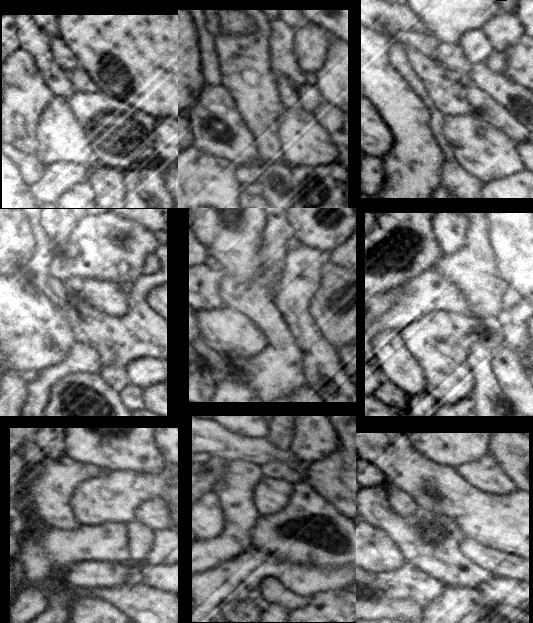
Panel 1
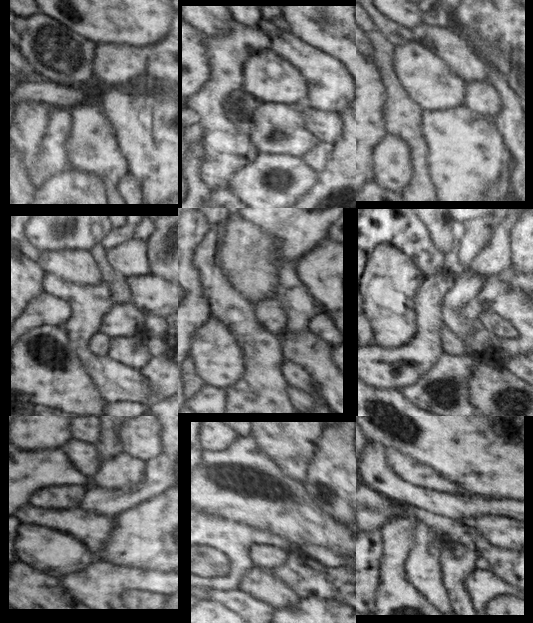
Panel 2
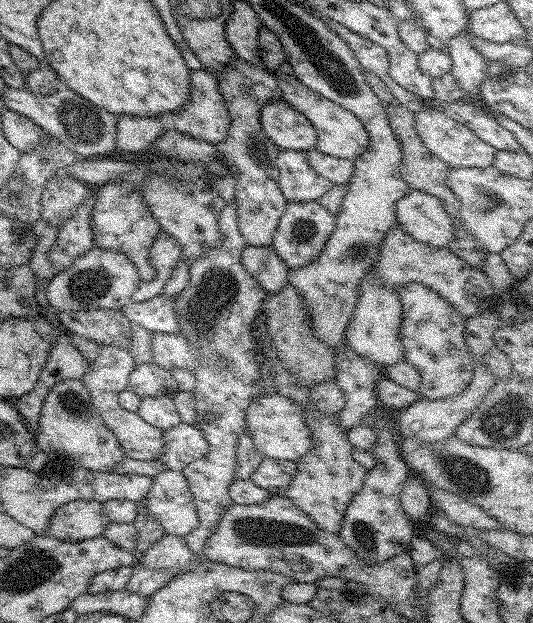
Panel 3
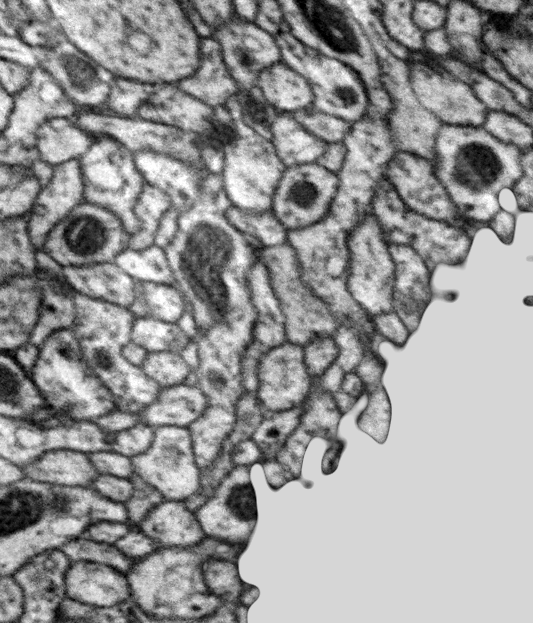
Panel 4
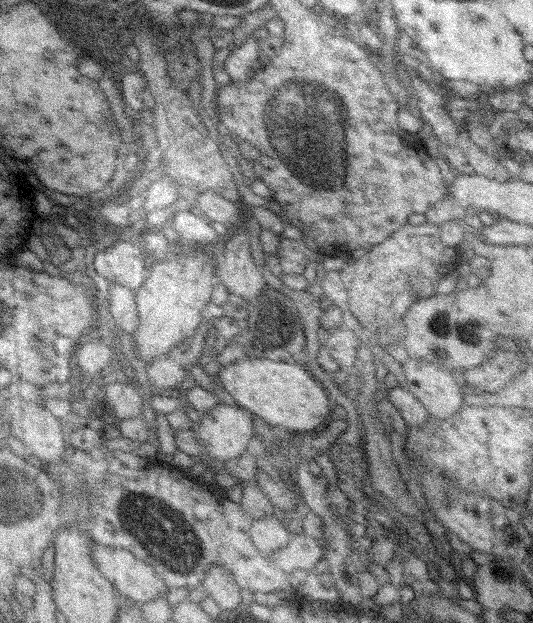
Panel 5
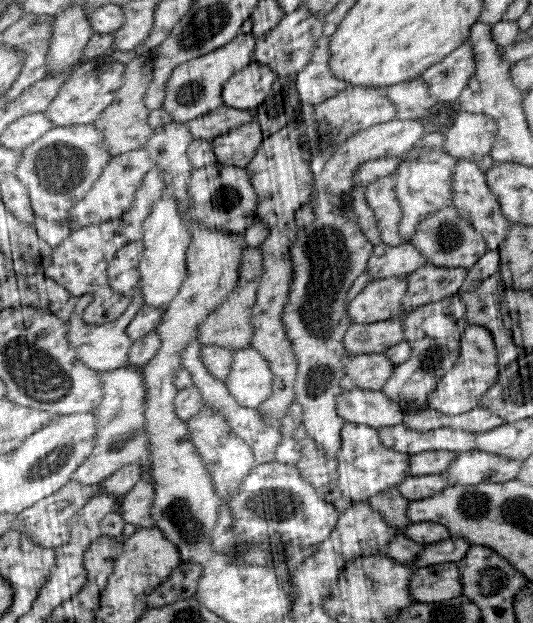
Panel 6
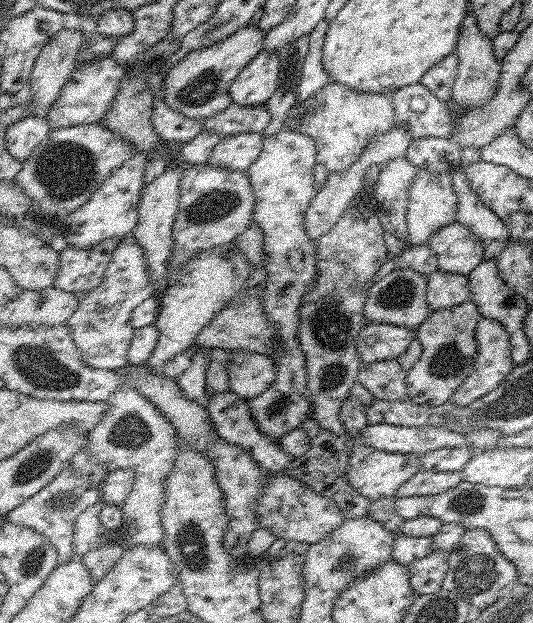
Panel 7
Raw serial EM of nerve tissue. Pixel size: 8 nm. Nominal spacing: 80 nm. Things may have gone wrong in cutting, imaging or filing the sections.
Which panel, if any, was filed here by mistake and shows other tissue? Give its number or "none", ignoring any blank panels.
5

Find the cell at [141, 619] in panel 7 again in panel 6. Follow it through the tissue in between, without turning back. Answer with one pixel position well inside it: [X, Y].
[181, 584]

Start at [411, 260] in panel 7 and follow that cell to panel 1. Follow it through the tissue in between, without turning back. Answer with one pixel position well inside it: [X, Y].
[199, 286]

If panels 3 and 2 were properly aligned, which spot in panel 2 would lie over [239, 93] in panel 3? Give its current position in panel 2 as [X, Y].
[224, 44]

